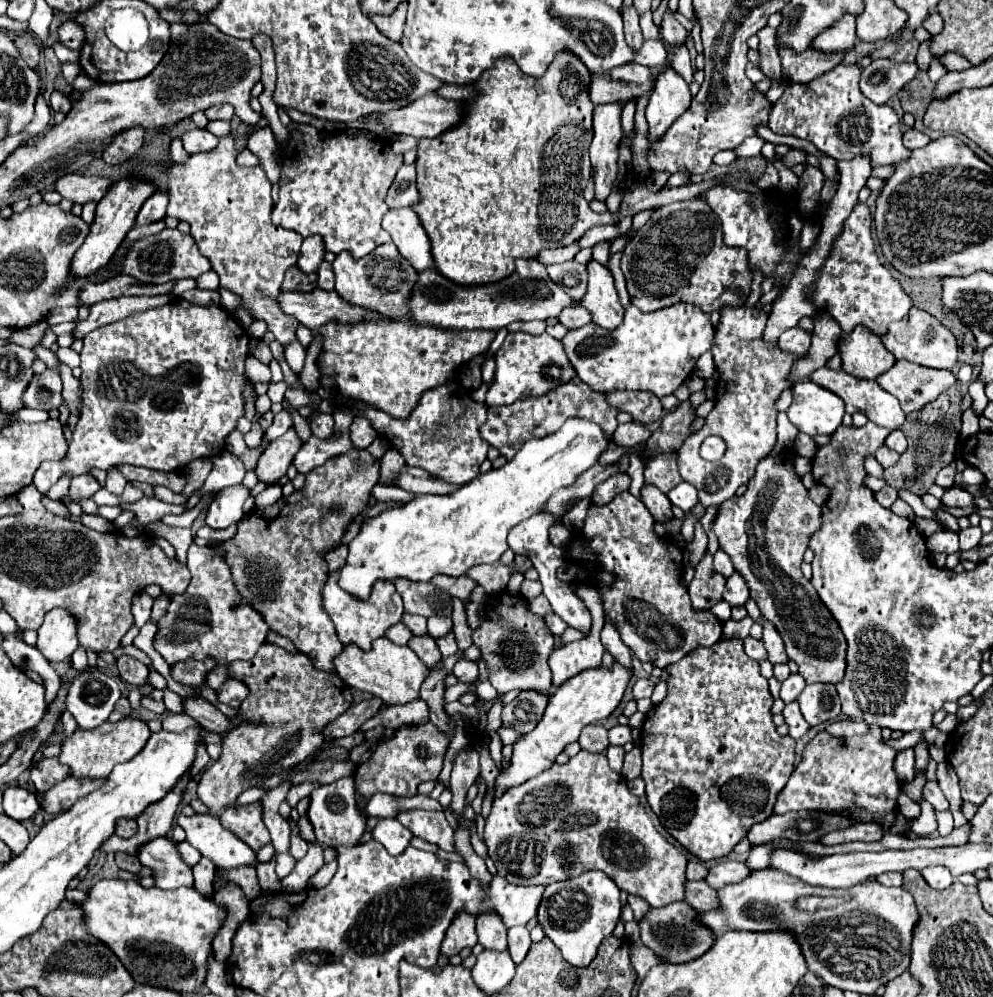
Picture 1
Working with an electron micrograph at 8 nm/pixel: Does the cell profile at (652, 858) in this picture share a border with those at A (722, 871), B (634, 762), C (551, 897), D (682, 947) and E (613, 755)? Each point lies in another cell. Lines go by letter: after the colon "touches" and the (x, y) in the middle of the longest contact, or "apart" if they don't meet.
A: apart
B: touches (624, 777)
C: touches (584, 871)
D: touches (667, 903)
E: touches (609, 764)

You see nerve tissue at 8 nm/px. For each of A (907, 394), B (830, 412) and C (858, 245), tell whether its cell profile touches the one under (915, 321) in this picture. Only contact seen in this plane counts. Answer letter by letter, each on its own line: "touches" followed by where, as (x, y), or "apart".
A: touches (926, 365)
B: apart
C: touches (897, 321)

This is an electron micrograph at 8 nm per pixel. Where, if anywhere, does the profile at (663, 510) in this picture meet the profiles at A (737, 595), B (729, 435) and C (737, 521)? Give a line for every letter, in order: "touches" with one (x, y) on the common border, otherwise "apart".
A: apart
B: apart
C: apart

